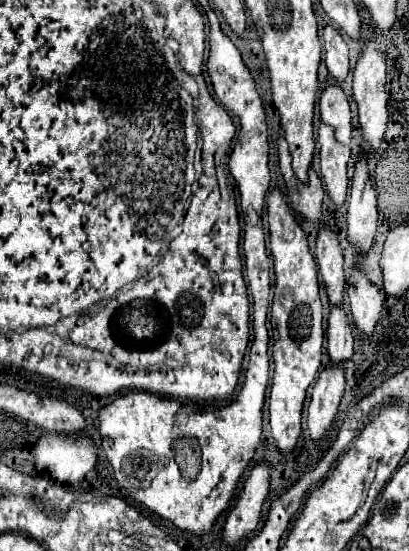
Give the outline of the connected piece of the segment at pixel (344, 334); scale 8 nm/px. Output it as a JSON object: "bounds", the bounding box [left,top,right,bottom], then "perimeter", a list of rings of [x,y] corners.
{"bounds":[328,308,354,366],"perimeter":[[[332,308],[328,318],[328,356],[330,366],[344,366],[354,350],[352,350],[352,328],[348,324],[344,308]]]}

